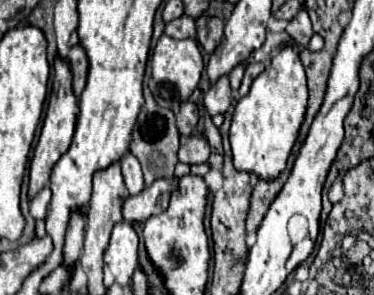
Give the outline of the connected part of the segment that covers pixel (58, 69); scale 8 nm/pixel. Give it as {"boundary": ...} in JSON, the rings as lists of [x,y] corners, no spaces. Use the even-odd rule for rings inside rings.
{"boundary":[[[56,55],[56,61],[54,61],[54,87],[52,87],[46,119],[44,119],[44,125],[42,125],[42,133],[40,133],[40,139],[38,139],[38,145],[34,149],[34,157],[32,157],[32,163],[30,163],[30,189],[28,189],[28,197],[30,199],[42,187],[46,187],[50,183],[52,167],[68,151],[68,145],[72,143],[72,137],[74,137],[74,131],[76,131],[78,113],[80,113],[80,107],[78,107],[78,97],[72,91],[72,69],[70,69],[70,63],[68,63],[68,59]]]}

